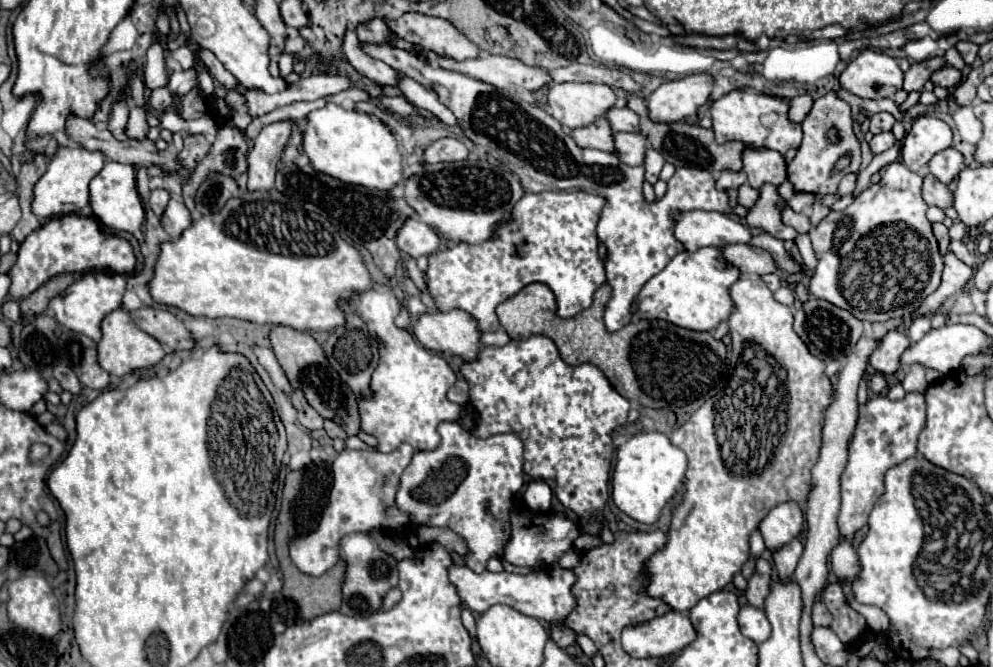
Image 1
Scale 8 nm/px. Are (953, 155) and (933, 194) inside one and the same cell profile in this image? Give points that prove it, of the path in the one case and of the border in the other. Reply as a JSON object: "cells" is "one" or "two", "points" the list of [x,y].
{"cells":"two","points":[[927,173],[933,174],[941,183],[944,183],[945,185],[949,186]]}

